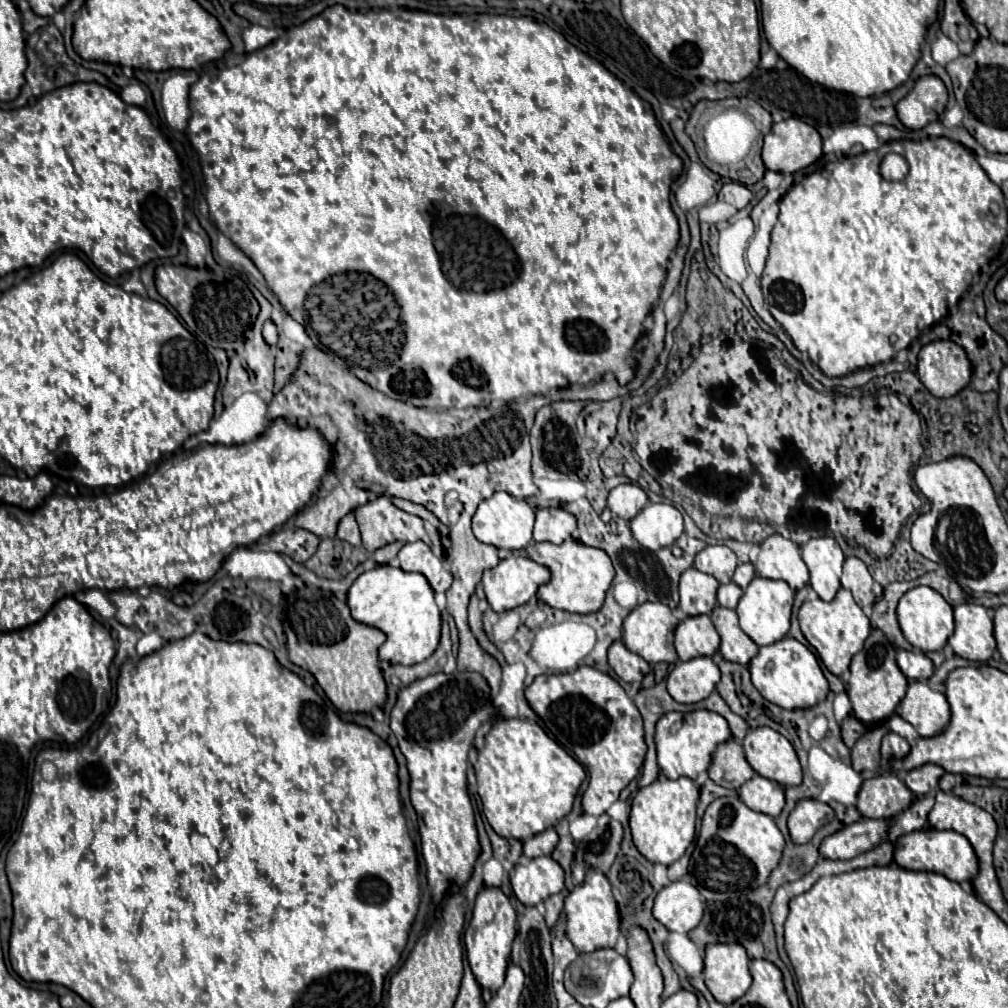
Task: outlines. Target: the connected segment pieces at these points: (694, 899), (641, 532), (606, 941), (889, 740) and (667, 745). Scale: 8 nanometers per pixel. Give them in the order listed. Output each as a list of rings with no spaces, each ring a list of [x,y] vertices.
[[[674,881],[656,895],[652,913],[668,931],[688,933],[700,923],[704,901],[692,883]]]
[[[648,503],[630,519],[630,531],[650,551],[668,547],[668,543],[674,543],[684,533],[682,513],[670,503]]]
[[[588,869],[582,885],[576,885],[564,899],[566,915],[566,937],[572,941],[578,953],[590,953],[600,947],[614,947],[620,935],[620,915],[618,905],[612,895],[612,887],[604,873]]]
[[[894,731],[884,735],[884,739],[882,739],[882,759],[900,759],[900,757],[908,755],[908,751],[910,751],[910,745],[902,735],[898,735]]]
[[[696,709],[690,713],[676,713],[676,711],[664,713],[656,723],[658,765],[668,779],[678,777],[696,779],[700,773],[708,769],[716,743],[724,743],[724,739],[728,737],[732,737],[732,733],[728,731],[728,723],[724,723],[724,717],[714,711]]]

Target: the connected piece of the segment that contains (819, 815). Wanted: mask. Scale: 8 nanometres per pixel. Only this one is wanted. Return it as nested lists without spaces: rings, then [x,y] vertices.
[[[814,799],[800,801],[788,817],[788,831],[792,843],[796,845],[808,843],[812,835],[832,819],[834,819],[834,811],[830,805]]]

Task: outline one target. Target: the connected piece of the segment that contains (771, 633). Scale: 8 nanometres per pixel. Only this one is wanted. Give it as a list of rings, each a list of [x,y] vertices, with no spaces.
[[[754,577],[750,581],[750,585],[744,589],[744,595],[740,597],[738,607],[736,607],[742,631],[760,647],[780,641],[790,629],[792,603],[794,603],[794,589],[790,589],[790,585],[786,581]]]

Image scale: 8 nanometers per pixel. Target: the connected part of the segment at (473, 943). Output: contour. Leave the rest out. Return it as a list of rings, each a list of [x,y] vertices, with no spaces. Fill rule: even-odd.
[[[482,887],[482,891],[476,897],[472,921],[464,933],[466,957],[468,957],[468,963],[470,963],[470,969],[476,977],[476,981],[482,989],[496,993],[496,989],[504,983],[514,937],[516,937],[516,911],[510,905],[508,897],[500,889]]]

